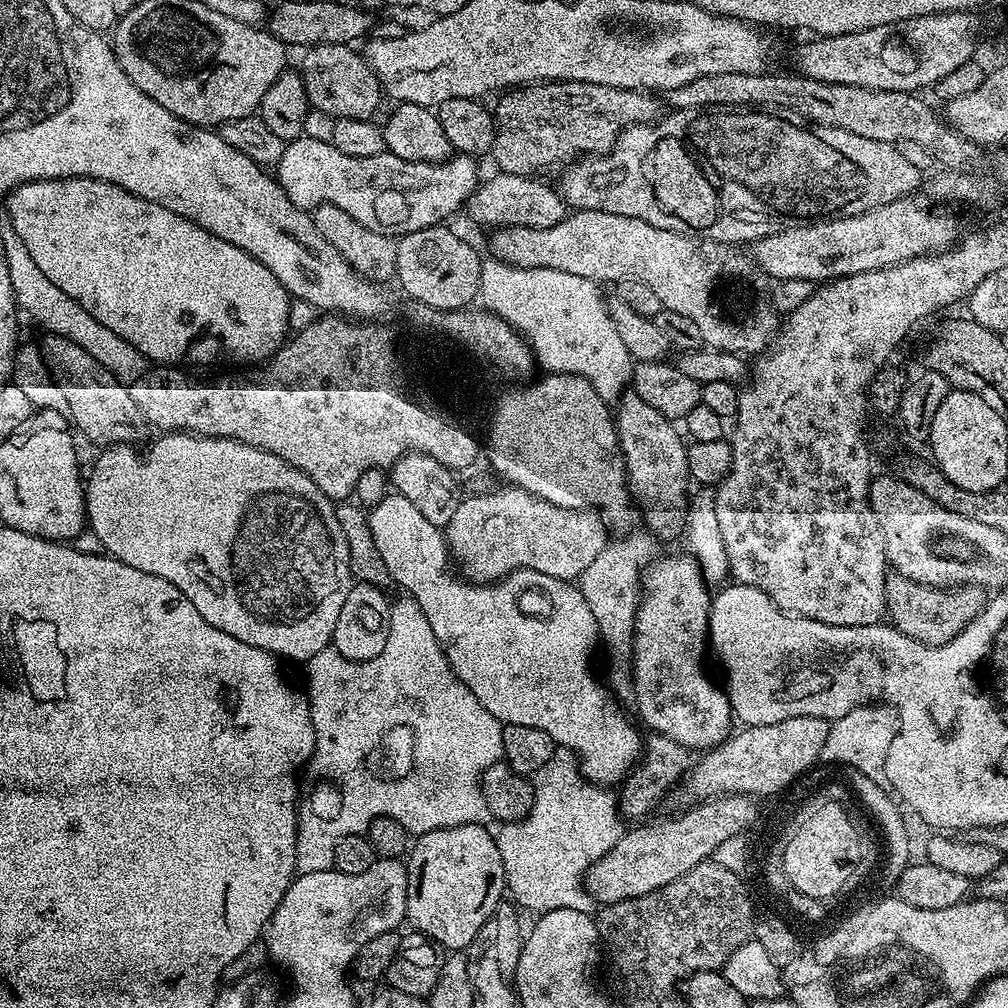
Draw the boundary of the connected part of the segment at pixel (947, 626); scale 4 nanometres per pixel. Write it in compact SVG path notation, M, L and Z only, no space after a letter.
M892 572L884 583L886 616L893 628L926 646L942 646L950 642L984 608L986 595L978 584L961 584L954 588L931 588Z

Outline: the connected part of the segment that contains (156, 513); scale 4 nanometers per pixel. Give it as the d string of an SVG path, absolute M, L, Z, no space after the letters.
M169 432L157 437L148 448L148 456L139 456L128 442L105 447L101 451L104 453L97 458L96 465L92 468L92 477L87 477L84 489L86 524L90 532L92 528L97 542L104 547L101 549L113 560L120 560L126 566L134 566L158 578L166 578L166 582L178 586L178 590L182 590L184 597L194 602L194 610L198 610L198 614L202 614L202 618L206 618L210 626L230 634L230 638L238 638L238 642L246 642L246 646L266 650L284 662L307 662L314 658L314 654L329 647L338 614L342 614L346 594L350 594L354 583L352 567L348 561L346 534L342 534L342 526L338 526L336 504L326 494L322 494L322 490L318 490L318 486L314 486L314 482L310 482L310 478L306 478L302 470L290 466L282 458L258 446L226 438L193 436L191 432Z

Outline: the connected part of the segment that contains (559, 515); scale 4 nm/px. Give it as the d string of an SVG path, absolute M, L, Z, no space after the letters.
M500 486L497 492L465 495L443 533L450 545L451 559L460 563L459 571L473 582L495 582L518 568L538 570L538 574L550 574L550 578L576 582L610 541L603 518L596 510L554 506L554 502L546 502L532 492L515 486Z

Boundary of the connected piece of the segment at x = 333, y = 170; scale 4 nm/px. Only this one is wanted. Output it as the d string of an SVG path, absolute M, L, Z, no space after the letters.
M303 135L285 143L282 158L274 166L274 175L294 206L311 210L323 204L333 204L346 210L350 218L362 222L362 226L378 230L378 234L399 238L414 230L443 225L459 208L461 211L482 179L476 164L473 157L463 154L453 155L438 164L410 162L387 150L382 154L374 154L374 158L350 158L350 154L342 154L342 150L330 142L318 142L318 138Z

